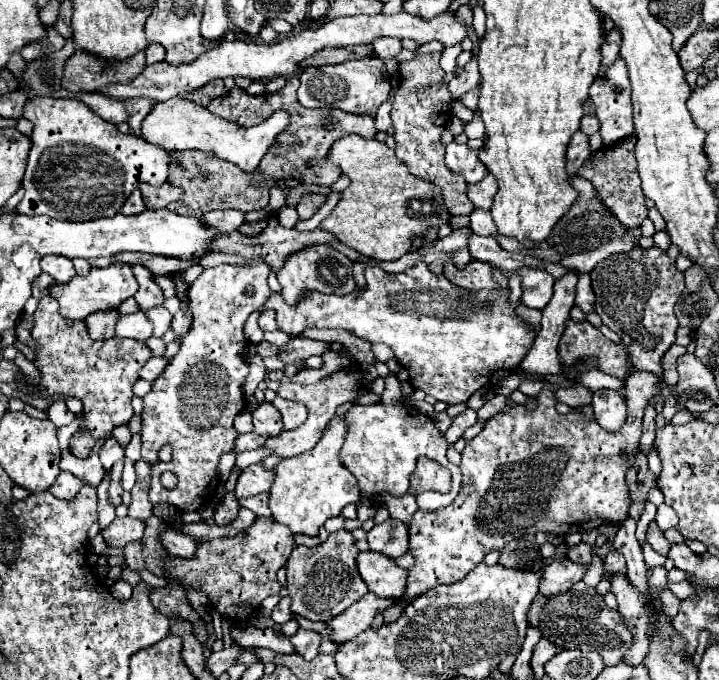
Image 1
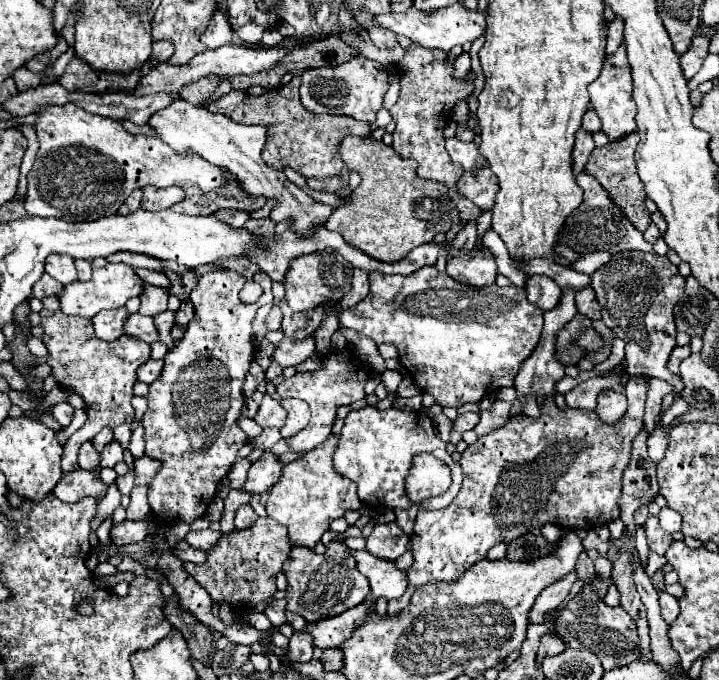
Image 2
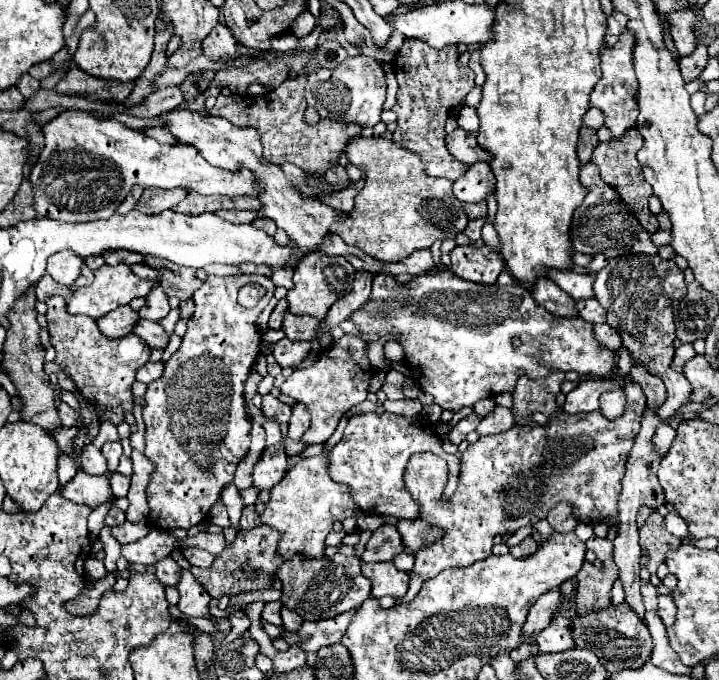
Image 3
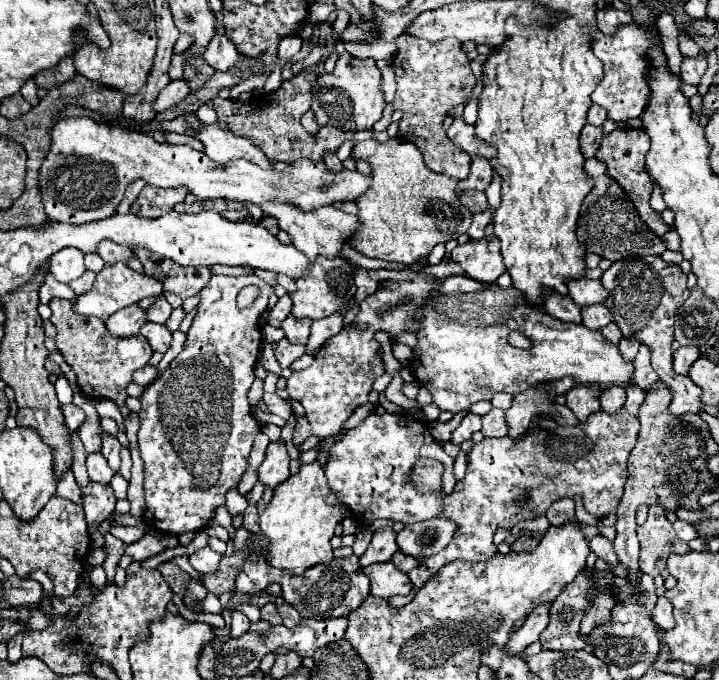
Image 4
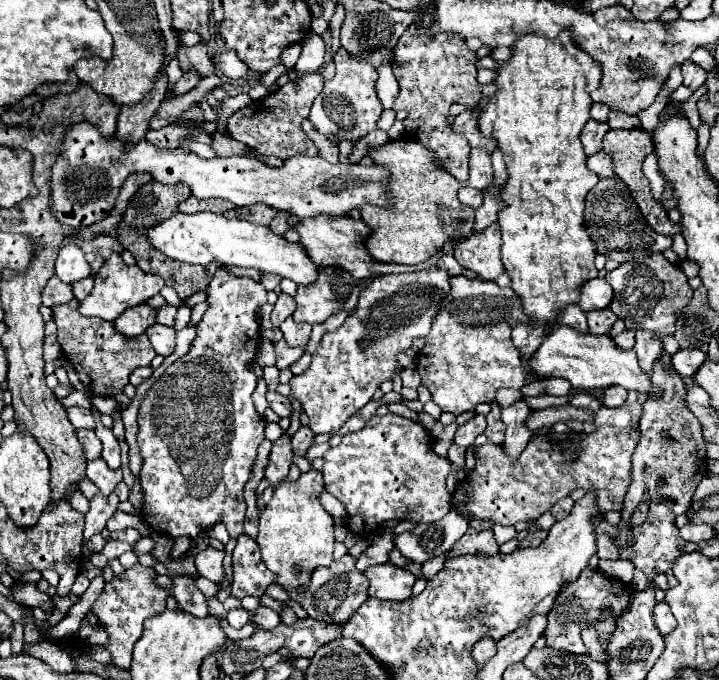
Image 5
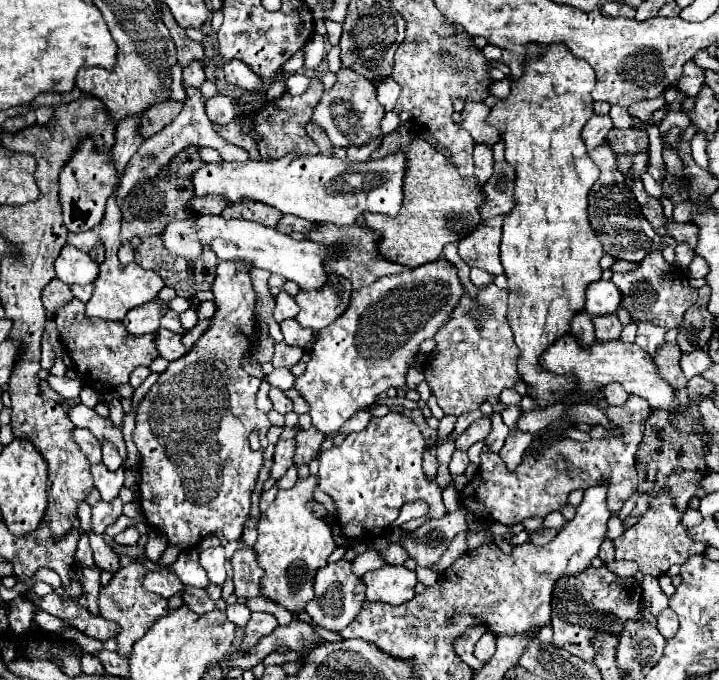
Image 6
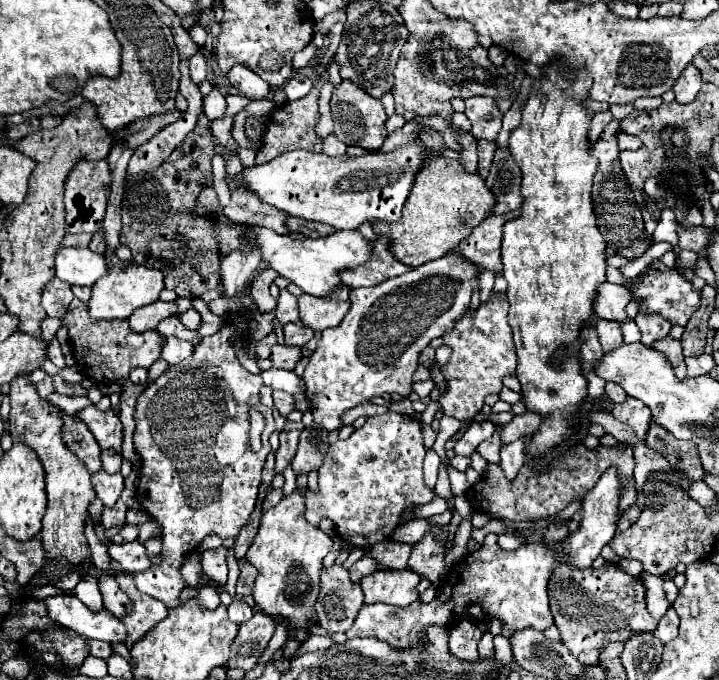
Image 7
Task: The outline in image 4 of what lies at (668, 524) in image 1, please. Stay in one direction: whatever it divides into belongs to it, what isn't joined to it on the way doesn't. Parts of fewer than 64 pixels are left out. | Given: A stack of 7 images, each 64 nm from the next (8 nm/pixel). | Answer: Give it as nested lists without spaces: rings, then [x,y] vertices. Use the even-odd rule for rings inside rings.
[[[676,520],[676,522],[672,522],[672,528],[674,528],[676,536],[678,536],[678,538],[682,538],[684,542],[690,542],[690,540],[694,540],[694,538],[696,538],[694,528],[692,528],[688,522],[684,522],[684,520]]]

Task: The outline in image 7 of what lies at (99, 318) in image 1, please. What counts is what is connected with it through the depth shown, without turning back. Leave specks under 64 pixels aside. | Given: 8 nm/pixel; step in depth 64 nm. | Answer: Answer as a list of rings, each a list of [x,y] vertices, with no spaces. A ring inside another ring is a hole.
[[[156,300],[144,308],[136,308],[132,316],[128,318],[130,330],[132,332],[146,332],[146,330],[156,330],[158,322],[164,320],[166,316],[176,314],[176,304],[174,302],[162,302]]]

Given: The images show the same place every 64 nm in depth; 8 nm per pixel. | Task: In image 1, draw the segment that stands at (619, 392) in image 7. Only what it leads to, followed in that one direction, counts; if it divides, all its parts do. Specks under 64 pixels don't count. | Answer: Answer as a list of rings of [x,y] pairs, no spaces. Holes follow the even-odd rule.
[[[596,390],[592,396],[592,408],[596,422],[606,432],[618,432],[626,422],[626,400],[616,390]]]

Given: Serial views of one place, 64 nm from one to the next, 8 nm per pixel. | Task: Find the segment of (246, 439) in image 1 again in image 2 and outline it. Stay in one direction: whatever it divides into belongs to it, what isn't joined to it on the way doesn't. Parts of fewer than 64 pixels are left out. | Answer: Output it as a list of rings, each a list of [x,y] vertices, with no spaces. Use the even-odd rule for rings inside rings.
[[[264,428],[260,436],[248,438],[246,444],[248,444],[250,448],[262,448],[262,450],[268,450],[268,448],[272,448],[280,438],[282,438],[282,436],[280,436],[280,430],[276,430],[276,428]]]

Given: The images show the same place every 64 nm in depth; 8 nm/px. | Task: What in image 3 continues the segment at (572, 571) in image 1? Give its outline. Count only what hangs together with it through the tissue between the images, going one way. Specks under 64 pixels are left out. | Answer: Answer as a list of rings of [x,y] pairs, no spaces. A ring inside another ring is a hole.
[[[552,588],[552,590],[544,592],[528,612],[528,620],[524,624],[524,634],[536,634],[542,628],[546,628],[550,624],[552,614],[560,606],[560,598],[562,598],[562,588]]]

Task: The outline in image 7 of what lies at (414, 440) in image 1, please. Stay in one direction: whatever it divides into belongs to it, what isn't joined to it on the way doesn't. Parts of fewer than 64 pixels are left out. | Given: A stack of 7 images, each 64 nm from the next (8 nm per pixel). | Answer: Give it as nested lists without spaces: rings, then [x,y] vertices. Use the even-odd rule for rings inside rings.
[[[386,412],[368,418],[350,438],[330,446],[318,470],[320,490],[306,496],[306,520],[318,524],[322,518],[330,518],[338,534],[354,546],[368,548],[386,540],[402,522],[406,508],[436,498],[436,492],[422,478],[424,454],[420,424],[412,416]]]

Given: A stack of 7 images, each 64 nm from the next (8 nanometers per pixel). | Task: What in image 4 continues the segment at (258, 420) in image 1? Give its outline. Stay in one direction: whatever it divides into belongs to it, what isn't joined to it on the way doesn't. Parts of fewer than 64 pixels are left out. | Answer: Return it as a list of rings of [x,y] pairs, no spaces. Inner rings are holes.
[[[264,394],[264,404],[268,406],[270,414],[282,416],[284,420],[288,420],[292,416],[292,408],[286,400],[282,400],[278,394]]]

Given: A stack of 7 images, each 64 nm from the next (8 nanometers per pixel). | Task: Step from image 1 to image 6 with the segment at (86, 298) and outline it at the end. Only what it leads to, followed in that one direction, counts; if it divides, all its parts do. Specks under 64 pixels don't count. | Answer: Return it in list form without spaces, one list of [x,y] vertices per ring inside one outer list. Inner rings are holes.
[[[112,196],[112,200],[108,200],[106,214],[104,214],[98,230],[104,236],[106,260],[100,264],[100,274],[94,280],[92,298],[86,302],[86,316],[96,316],[96,318],[104,318],[104,320],[122,320],[128,310],[142,306],[146,302],[152,302],[156,298],[156,294],[164,288],[164,280],[160,278],[160,274],[156,274],[152,270],[144,270],[138,264],[122,266],[122,262],[118,260],[116,252],[120,246],[120,238],[118,238],[118,234],[120,234],[120,208],[118,208],[114,196]]]

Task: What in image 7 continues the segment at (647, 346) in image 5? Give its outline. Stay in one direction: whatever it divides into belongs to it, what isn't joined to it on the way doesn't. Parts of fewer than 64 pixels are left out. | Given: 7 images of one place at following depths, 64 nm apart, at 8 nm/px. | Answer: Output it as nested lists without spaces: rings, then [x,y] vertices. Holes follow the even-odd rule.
[[[636,314],[634,322],[638,324],[638,328],[642,332],[640,342],[644,342],[644,346],[652,346],[656,340],[668,336],[668,332],[670,332],[670,324],[666,320],[660,320],[658,316],[640,316],[640,314]]]

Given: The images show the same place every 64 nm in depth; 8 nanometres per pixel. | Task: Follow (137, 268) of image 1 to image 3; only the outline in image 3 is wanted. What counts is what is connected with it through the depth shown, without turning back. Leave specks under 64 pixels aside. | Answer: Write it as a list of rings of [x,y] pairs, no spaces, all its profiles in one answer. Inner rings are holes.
[[[156,284],[156,286],[148,292],[146,304],[138,310],[138,314],[140,314],[140,318],[146,318],[146,320],[154,320],[154,322],[156,322],[156,320],[164,318],[168,312],[170,312],[168,296],[166,296],[166,292],[162,290],[162,286]]]

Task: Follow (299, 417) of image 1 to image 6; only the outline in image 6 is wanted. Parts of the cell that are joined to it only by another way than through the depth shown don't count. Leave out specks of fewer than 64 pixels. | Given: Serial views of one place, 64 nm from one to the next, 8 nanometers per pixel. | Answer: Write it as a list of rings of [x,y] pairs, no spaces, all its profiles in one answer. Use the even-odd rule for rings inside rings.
[[[316,428],[300,430],[296,434],[296,456],[294,456],[294,462],[296,464],[308,464],[312,458],[316,458],[316,452],[318,452],[322,442],[324,442],[324,434],[316,432]]]

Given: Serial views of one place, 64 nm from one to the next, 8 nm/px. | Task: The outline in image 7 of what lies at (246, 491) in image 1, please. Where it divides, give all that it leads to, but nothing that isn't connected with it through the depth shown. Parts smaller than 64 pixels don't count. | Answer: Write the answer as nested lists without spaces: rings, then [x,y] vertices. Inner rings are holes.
[[[288,422],[282,430],[280,430],[280,448],[276,452],[276,474],[282,474],[282,470],[286,466],[292,464],[292,458],[296,454],[296,446],[298,446],[298,436],[304,430],[302,422]]]

